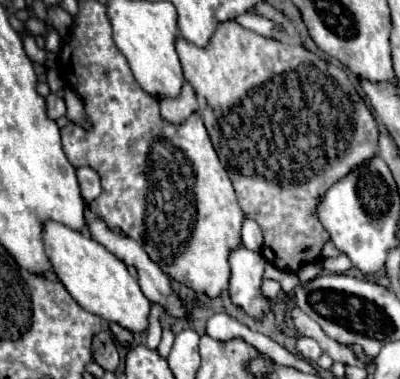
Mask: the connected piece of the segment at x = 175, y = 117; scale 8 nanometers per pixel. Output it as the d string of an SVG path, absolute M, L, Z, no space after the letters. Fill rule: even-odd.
M179 94L175 98L161 98L161 116L173 124L185 122L193 112L197 112L197 98L193 94Z

